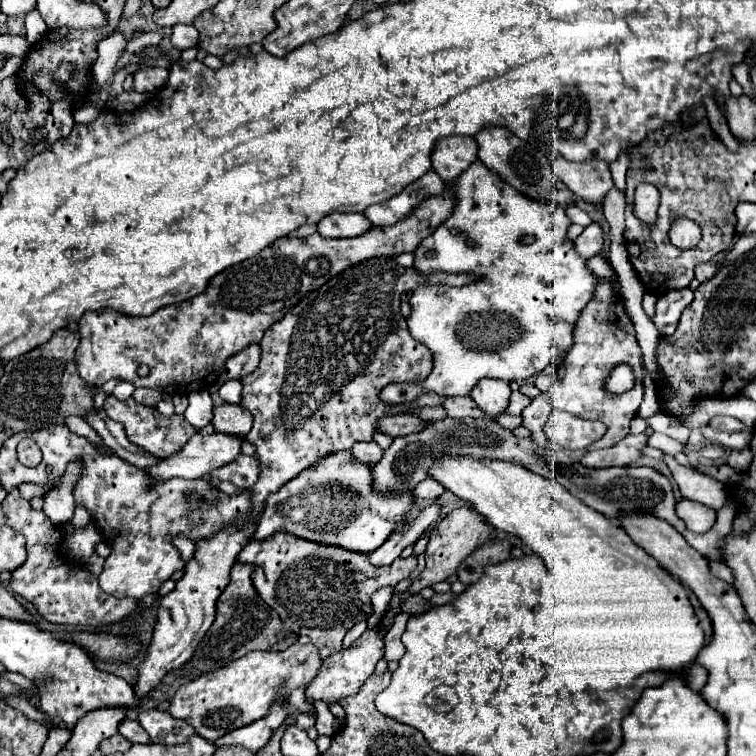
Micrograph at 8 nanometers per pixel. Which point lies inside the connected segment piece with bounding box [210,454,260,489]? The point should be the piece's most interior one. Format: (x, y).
(243, 471)

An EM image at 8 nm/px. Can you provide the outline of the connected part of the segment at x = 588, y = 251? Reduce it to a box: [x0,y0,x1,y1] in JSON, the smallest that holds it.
[574,223,604,259]

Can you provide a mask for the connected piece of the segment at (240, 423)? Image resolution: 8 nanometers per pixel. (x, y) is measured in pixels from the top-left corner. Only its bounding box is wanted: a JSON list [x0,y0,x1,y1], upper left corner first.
[212,403,252,437]

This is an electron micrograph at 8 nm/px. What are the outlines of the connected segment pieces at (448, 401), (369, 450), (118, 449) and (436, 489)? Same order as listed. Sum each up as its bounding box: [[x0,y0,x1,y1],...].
[[442,397,488,419],[352,441,384,465],[86,409,160,469],[414,479,444,501]]

